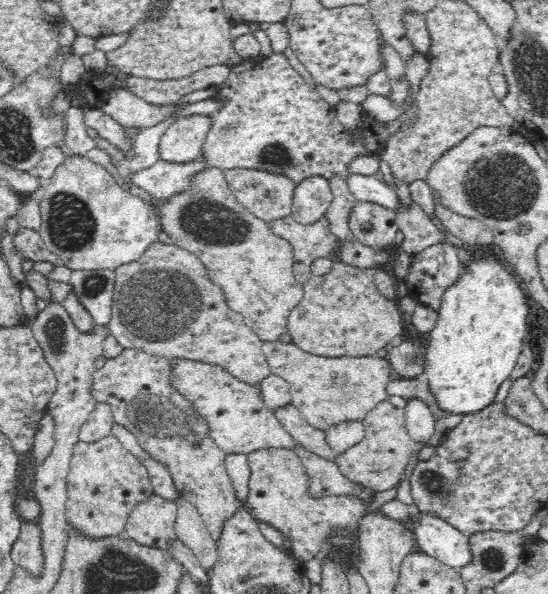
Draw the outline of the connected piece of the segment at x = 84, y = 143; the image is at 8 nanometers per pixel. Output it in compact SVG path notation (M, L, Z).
M70 106L64 112L65 120L65 145L71 153L84 156L87 151L95 147L92 137L88 136L87 125L84 123L83 111L81 108Z

